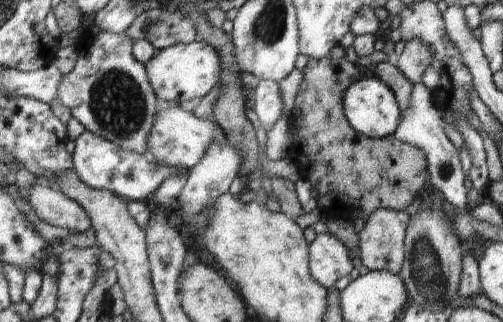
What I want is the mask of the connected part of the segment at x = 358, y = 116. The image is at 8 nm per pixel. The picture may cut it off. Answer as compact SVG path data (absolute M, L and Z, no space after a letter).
M377 77L359 78L344 92L342 100L347 122L361 135L380 139L392 136L402 117L400 106L393 91Z

